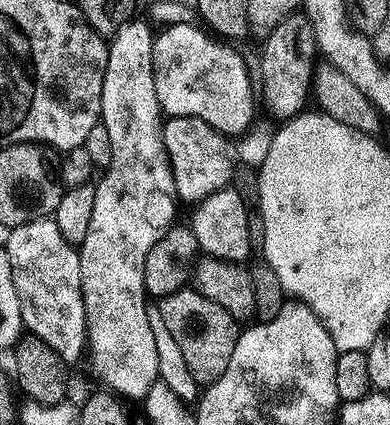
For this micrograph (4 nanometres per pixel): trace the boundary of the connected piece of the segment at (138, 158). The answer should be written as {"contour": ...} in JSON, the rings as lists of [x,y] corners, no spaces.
{"contour":[[[134,17],[129,20],[129,22],[124,23],[120,29],[117,30],[113,34],[113,36],[108,40],[109,45],[109,56],[107,57],[107,69],[103,73],[103,97],[101,98],[101,117],[99,123],[106,127],[108,136],[111,137],[111,163],[109,165],[108,170],[104,172],[98,178],[95,183],[95,209],[91,213],[91,226],[87,229],[87,237],[83,237],[83,241],[79,245],[79,254],[81,257],[81,292],[83,293],[83,305],[85,306],[85,321],[87,324],[87,345],[88,348],[92,351],[95,351],[93,355],[93,363],[97,366],[97,371],[102,375],[103,378],[106,379],[107,382],[110,383],[108,386],[112,388],[114,392],[117,392],[120,396],[127,395],[131,399],[137,399],[137,401],[144,400],[144,397],[147,392],[151,389],[151,385],[155,382],[158,382],[159,379],[159,352],[155,349],[155,333],[151,333],[151,321],[149,320],[149,312],[151,310],[150,304],[147,302],[147,296],[145,294],[145,266],[147,265],[147,255],[151,253],[151,249],[155,244],[160,241],[160,239],[169,232],[170,227],[174,226],[175,220],[173,219],[177,215],[177,207],[179,208],[179,203],[177,200],[177,190],[175,189],[175,181],[173,180],[173,174],[171,173],[171,169],[169,168],[169,158],[165,153],[165,142],[163,141],[163,137],[161,136],[161,128],[163,126],[163,112],[161,106],[159,105],[159,97],[155,93],[155,73],[153,72],[153,41],[155,38],[154,28],[149,28],[147,24],[144,23],[140,17]]]}

